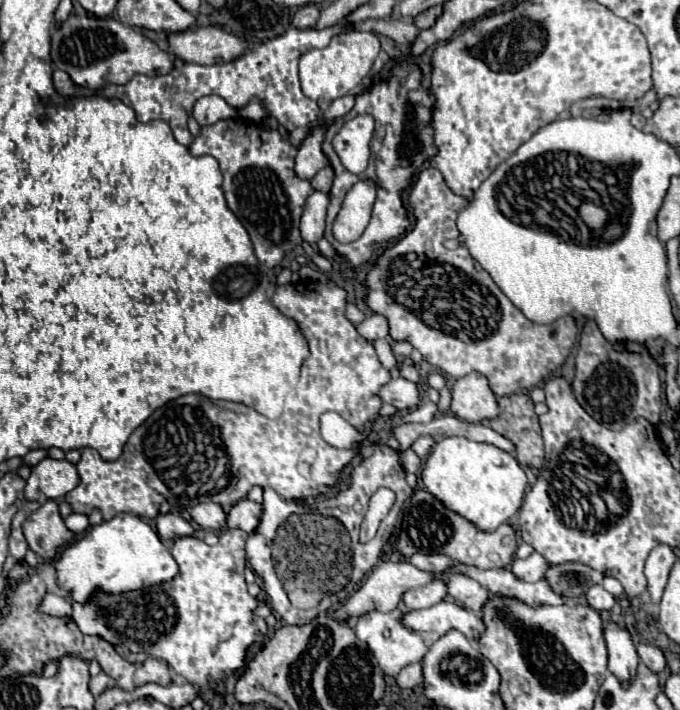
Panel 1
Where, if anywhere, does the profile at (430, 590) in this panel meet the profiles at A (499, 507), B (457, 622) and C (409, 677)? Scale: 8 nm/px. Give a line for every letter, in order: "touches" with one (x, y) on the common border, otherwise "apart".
A: apart
B: touches (426, 607)
C: apart

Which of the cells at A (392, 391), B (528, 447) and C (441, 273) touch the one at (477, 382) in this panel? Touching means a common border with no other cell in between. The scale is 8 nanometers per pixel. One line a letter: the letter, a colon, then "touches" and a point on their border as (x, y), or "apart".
A: apart
B: touches (498, 413)
C: touches (484, 376)

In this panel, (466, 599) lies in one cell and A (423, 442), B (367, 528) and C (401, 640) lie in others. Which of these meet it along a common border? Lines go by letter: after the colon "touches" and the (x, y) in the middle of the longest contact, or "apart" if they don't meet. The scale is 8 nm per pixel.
A: apart
B: apart
C: apart

